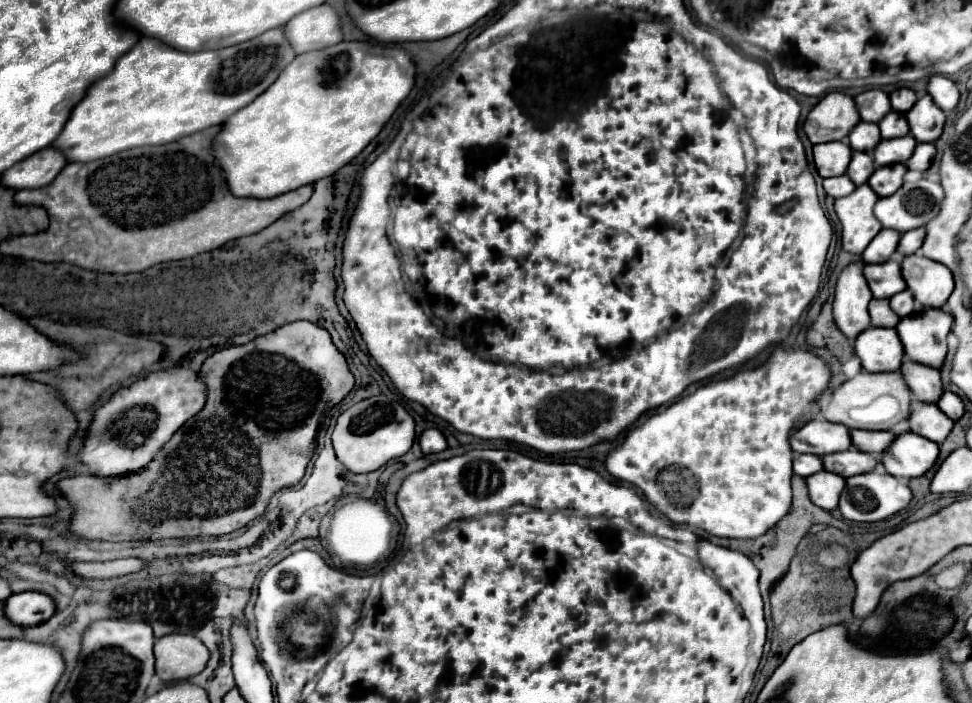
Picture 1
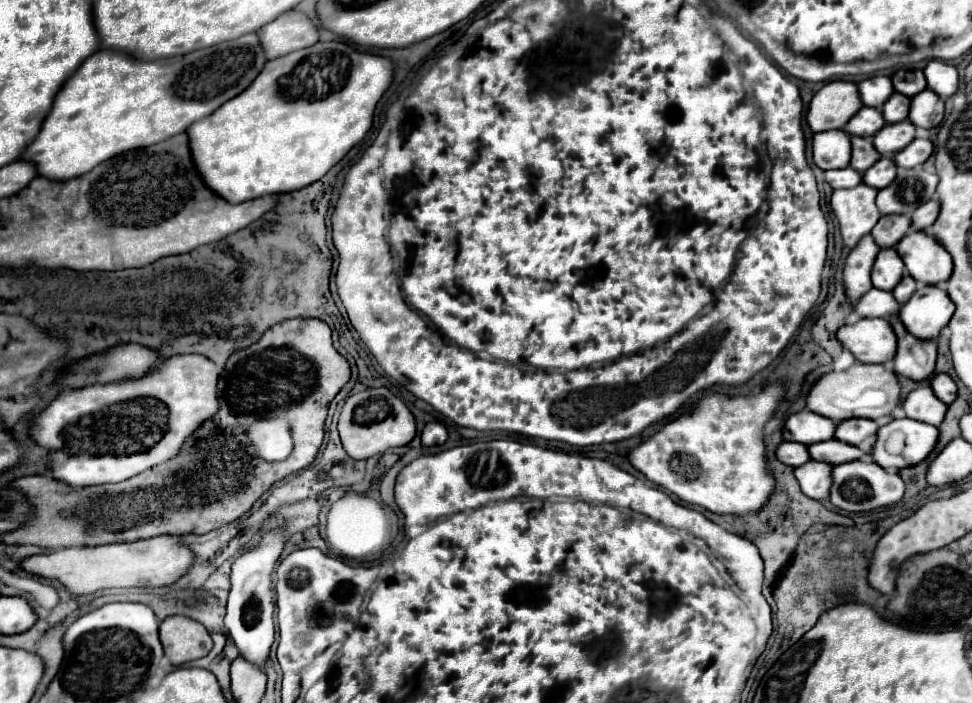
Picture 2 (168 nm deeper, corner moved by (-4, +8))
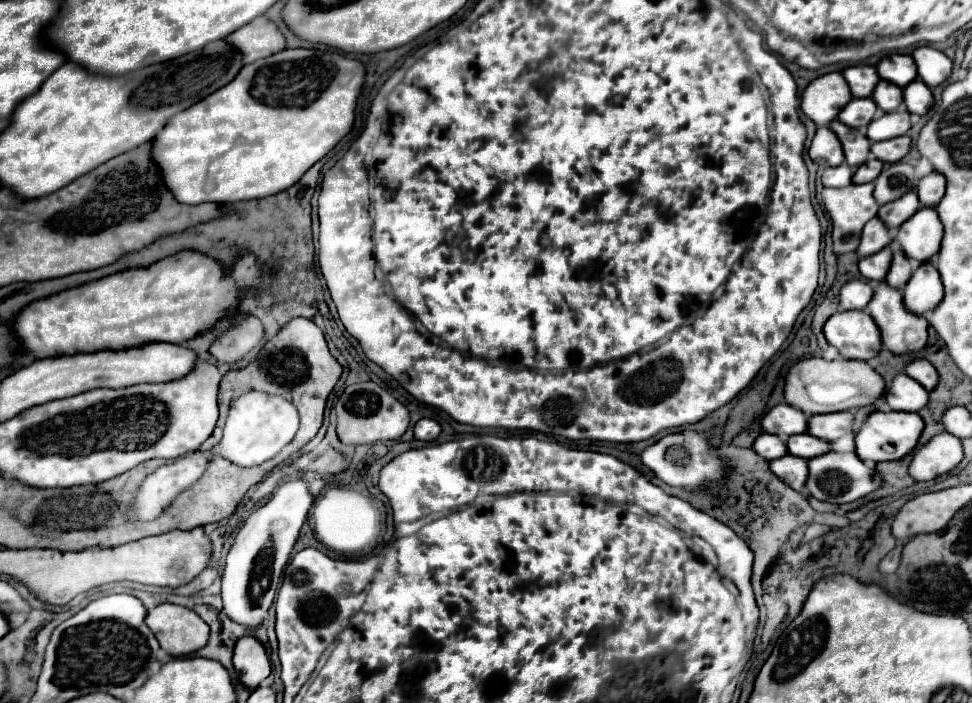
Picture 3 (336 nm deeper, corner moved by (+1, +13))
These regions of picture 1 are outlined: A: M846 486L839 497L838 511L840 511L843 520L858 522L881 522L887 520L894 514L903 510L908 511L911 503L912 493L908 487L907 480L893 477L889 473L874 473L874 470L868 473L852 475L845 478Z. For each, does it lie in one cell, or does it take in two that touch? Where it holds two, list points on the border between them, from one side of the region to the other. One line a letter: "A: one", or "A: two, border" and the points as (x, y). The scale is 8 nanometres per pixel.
A: one

